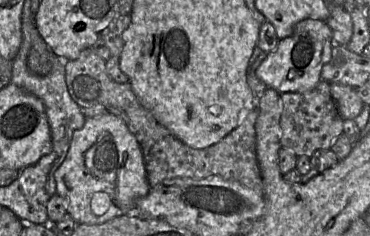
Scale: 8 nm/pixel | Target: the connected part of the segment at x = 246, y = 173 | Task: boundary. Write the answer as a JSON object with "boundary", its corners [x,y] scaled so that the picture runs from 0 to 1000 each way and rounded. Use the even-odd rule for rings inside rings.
{"boundary":[[[249,203],[224,212],[208,250],[181,263],[176,335],[184,390],[216,458],[281,449],[295,479],[341,521],[381,623],[405,797],[462,754],[543,758],[595,746],[711,818],[711,763],[692,661],[689,521],[697,462],[676,470],[651,525],[589,606],[551,631],[524,631],[497,610],[419,508],[376,436],[349,347],[322,356],[305,343],[286,305],[284,271],[286,258]]]}

